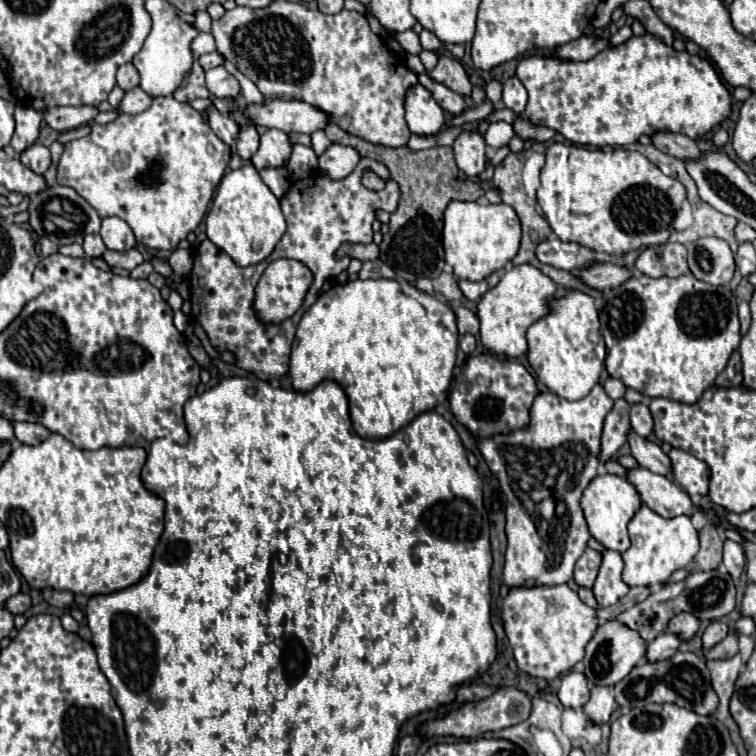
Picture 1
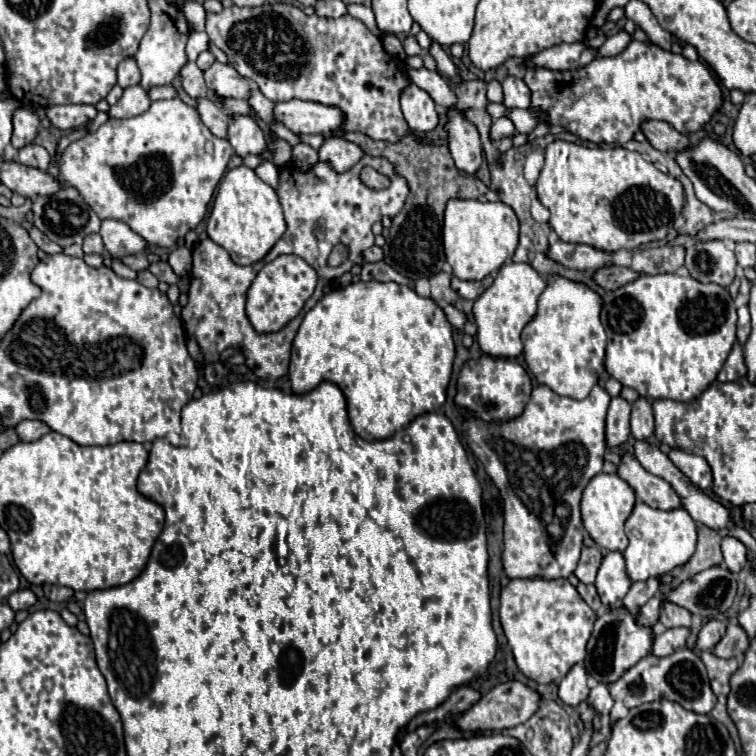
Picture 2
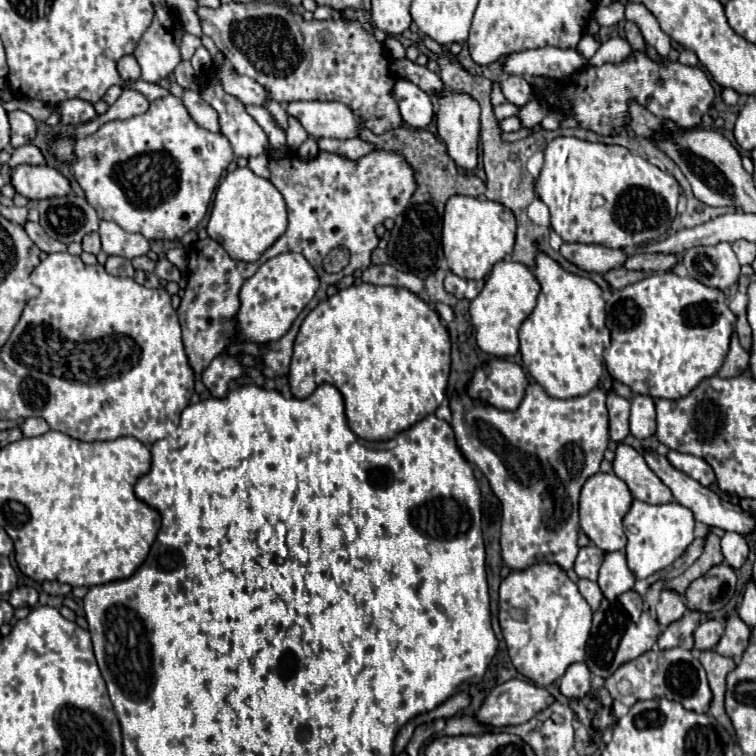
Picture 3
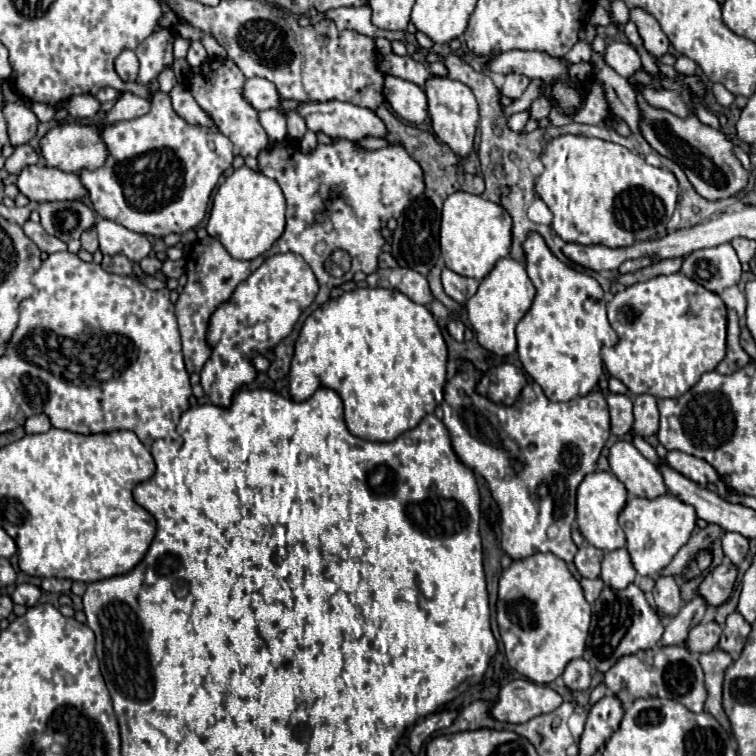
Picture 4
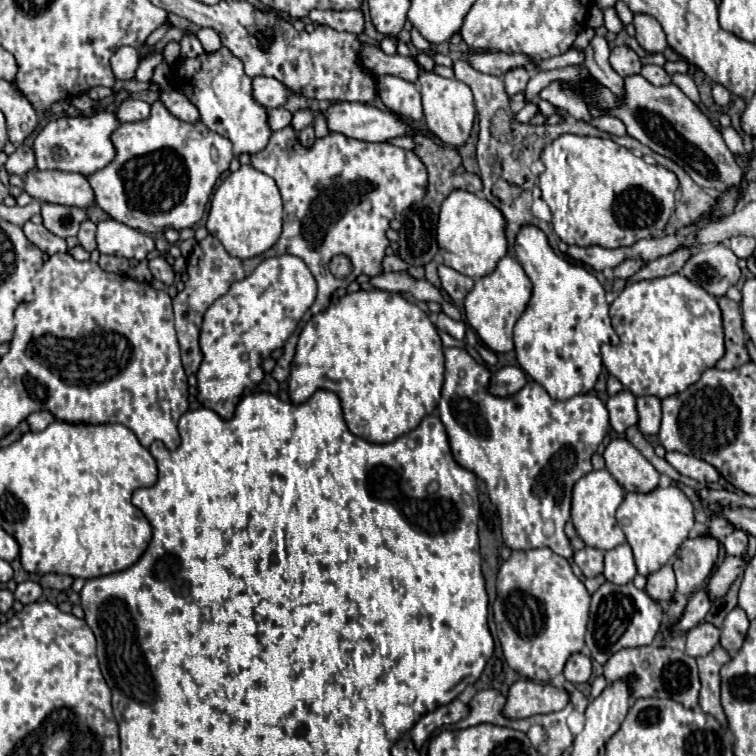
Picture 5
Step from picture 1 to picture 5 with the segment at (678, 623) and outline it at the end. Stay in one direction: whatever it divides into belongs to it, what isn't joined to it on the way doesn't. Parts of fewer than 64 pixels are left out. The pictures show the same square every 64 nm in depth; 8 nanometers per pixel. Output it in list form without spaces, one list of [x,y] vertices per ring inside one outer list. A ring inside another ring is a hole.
[[[664,564],[664,568],[658,568],[656,572],[648,574],[646,578],[646,592],[662,602],[662,604],[668,604],[672,600],[672,594],[674,594],[674,588],[676,588],[676,580],[674,580],[674,572],[672,572],[672,566],[670,564]]]

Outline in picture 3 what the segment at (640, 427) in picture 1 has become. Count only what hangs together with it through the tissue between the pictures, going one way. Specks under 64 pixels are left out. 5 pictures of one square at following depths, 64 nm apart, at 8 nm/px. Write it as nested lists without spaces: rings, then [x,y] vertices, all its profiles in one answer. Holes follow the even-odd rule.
[[[634,396],[632,398],[630,432],[638,440],[650,438],[656,432],[656,410],[654,410],[652,396]]]

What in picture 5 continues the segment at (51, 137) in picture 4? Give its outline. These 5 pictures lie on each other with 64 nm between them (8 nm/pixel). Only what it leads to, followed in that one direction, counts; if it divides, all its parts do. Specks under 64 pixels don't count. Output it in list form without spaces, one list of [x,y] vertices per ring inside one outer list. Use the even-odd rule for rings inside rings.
[[[98,110],[90,116],[60,116],[56,120],[50,120],[34,140],[36,168],[68,170],[80,172],[84,176],[94,174],[96,170],[108,166],[114,160],[116,148],[110,136],[118,126],[120,122],[116,120],[116,114],[110,110]]]

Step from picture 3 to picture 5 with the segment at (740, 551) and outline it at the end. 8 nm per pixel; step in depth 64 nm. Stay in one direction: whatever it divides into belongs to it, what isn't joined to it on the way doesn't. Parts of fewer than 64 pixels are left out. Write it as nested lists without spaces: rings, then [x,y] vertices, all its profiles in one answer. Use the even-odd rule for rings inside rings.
[[[736,530],[730,536],[726,536],[724,548],[726,548],[726,552],[730,556],[742,556],[746,552],[746,548],[748,548],[748,536],[746,536],[746,532],[744,530]]]

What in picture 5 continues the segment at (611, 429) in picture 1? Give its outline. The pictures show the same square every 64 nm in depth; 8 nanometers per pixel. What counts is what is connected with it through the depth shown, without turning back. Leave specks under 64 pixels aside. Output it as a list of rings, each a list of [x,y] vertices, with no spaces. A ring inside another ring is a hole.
[[[622,390],[616,396],[610,396],[606,406],[608,406],[608,412],[610,412],[610,426],[618,434],[626,432],[626,428],[630,428],[630,426],[634,426],[638,422],[636,396],[632,392]]]

